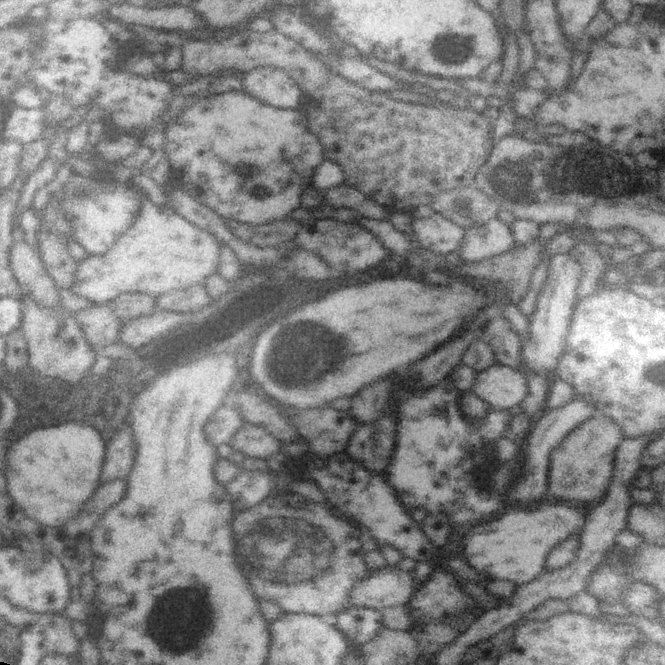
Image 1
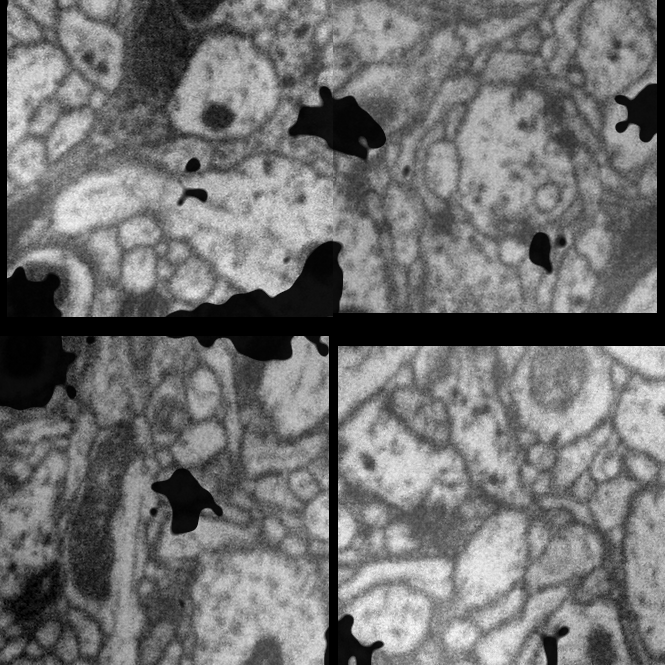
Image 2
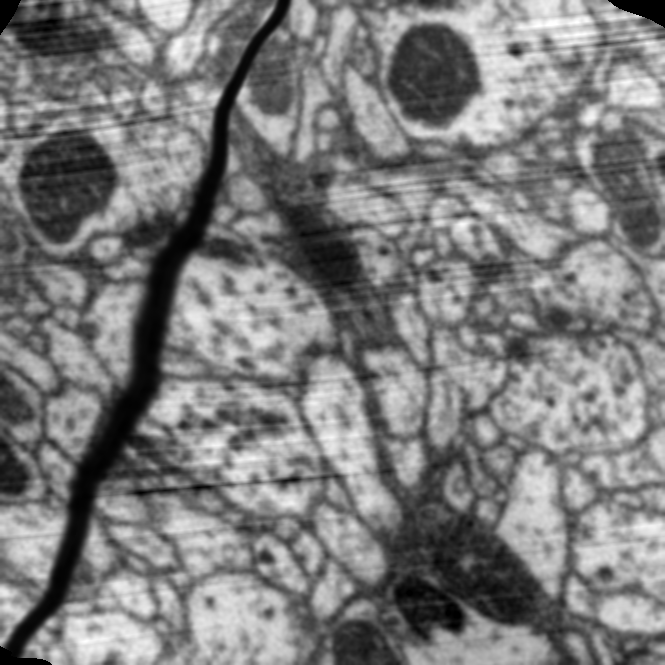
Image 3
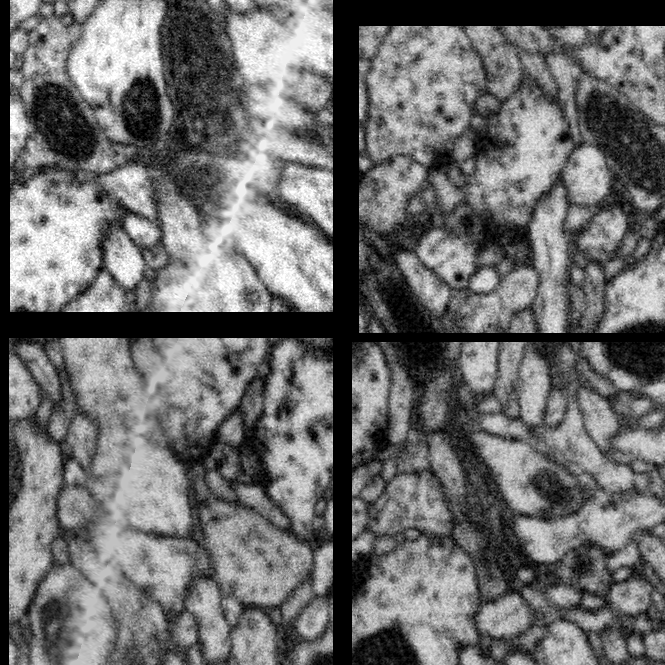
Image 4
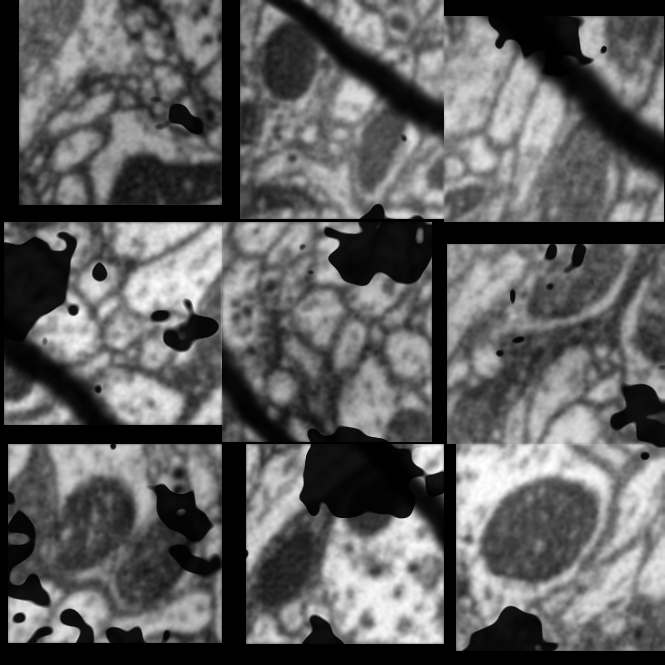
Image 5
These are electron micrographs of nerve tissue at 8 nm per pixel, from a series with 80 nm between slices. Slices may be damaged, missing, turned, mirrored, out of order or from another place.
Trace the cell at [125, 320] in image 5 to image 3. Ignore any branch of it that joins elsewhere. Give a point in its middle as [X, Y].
[497, 460]

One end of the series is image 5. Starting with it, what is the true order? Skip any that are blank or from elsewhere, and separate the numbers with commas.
5, 3, 4, 2, 1

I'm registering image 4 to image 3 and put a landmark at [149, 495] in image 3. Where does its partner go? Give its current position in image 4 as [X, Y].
[113, 406]

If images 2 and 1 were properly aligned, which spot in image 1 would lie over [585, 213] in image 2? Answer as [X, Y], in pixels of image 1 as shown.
[261, 234]

